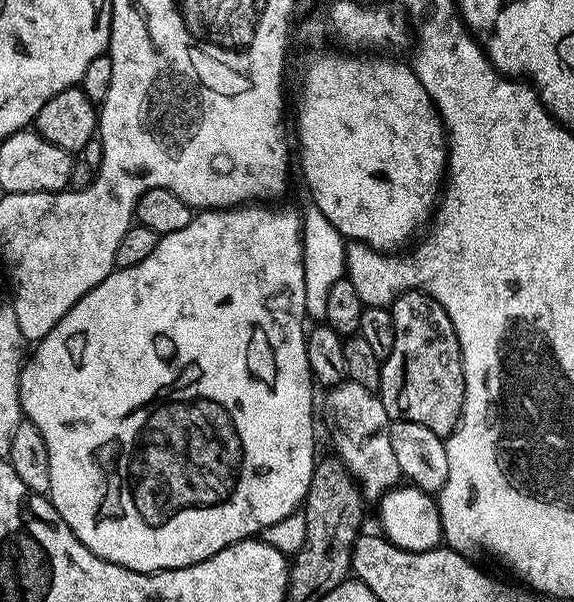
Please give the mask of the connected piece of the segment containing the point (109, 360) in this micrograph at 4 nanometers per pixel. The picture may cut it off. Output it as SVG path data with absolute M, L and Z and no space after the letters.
M247 204L229 210L203 210L195 213L194 219L186 227L161 235L156 248L152 248L150 255L145 260L140 260L140 264L136 264L132 268L115 268L107 278L100 280L100 284L96 284L96 288L92 288L92 292L80 296L80 300L76 300L76 304L72 304L72 308L68 308L64 320L60 320L60 324L56 324L56 328L52 328L52 332L48 332L48 336L41 338L25 359L18 385L20 404L25 421L36 424L36 428L40 428L40 436L44 436L44 444L48 444L48 468L50 469L48 501L51 506L56 508L56 512L60 512L60 516L68 524L68 528L72 528L72 532L80 540L80 544L84 544L84 548L88 548L96 556L100 556L112 564L120 564L124 568L145 574L154 574L157 570L175 570L192 564L200 564L234 542L242 542L246 538L261 535L272 524L295 513L306 501L309 481L312 480L316 463L316 455L314 456L314 408L316 412L314 390L316 391L316 383L310 373L310 361L306 355L307 331L304 327L307 325L308 317L305 310L304 264L302 263L302 215L298 210L277 210L274 206L277 205Z

